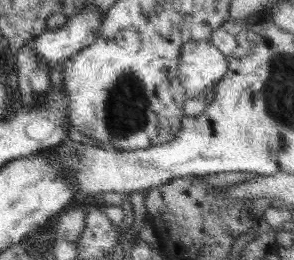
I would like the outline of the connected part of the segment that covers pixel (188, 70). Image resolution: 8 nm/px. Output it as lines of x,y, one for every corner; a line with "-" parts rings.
208,40
183,44
177,70
185,98
204,97
225,76
228,61
229,58

